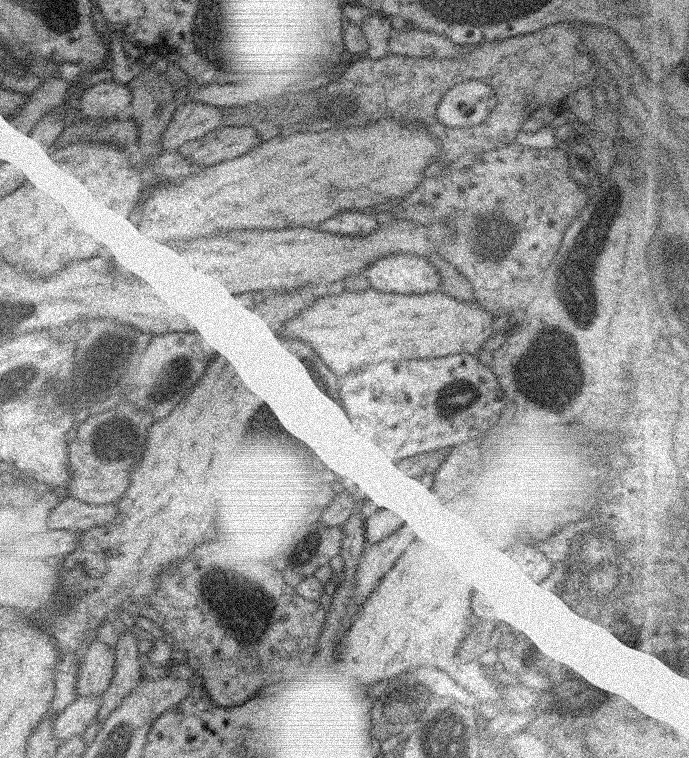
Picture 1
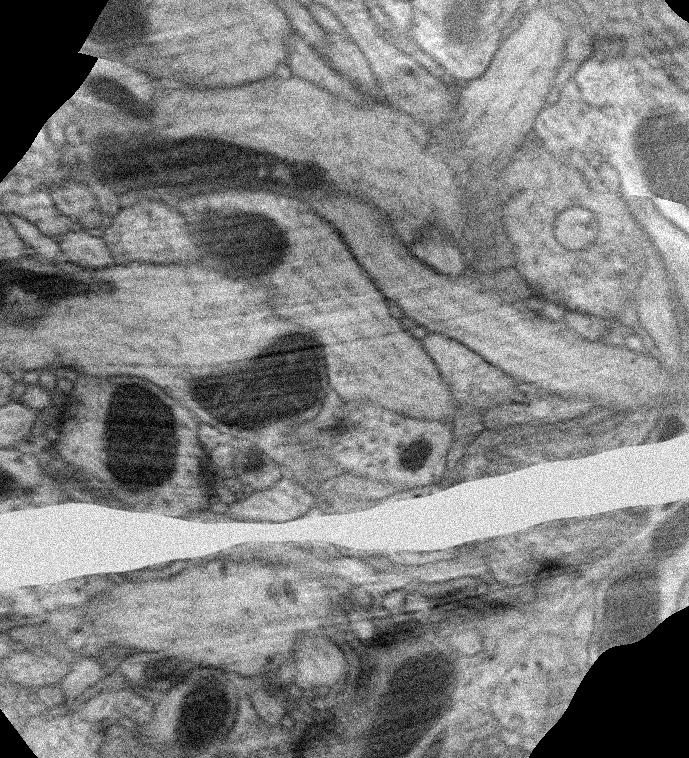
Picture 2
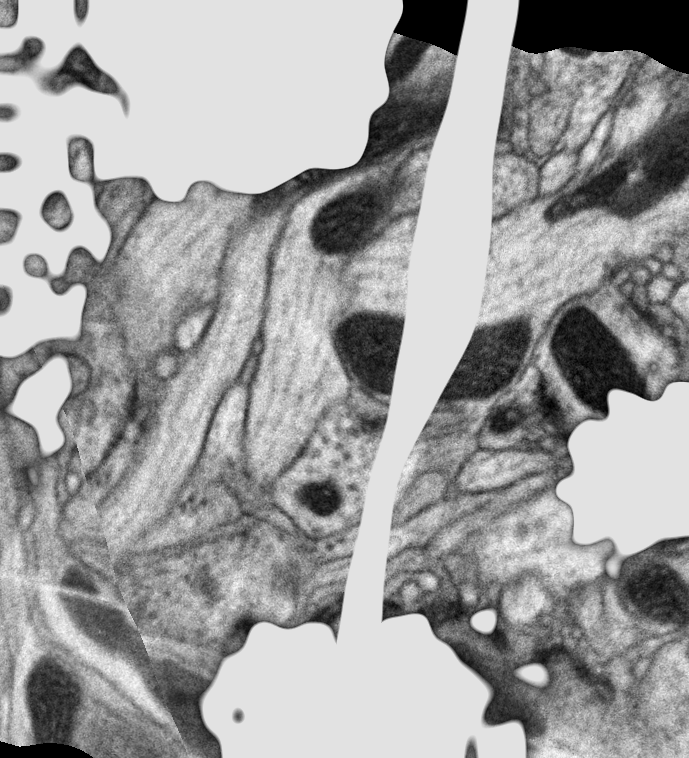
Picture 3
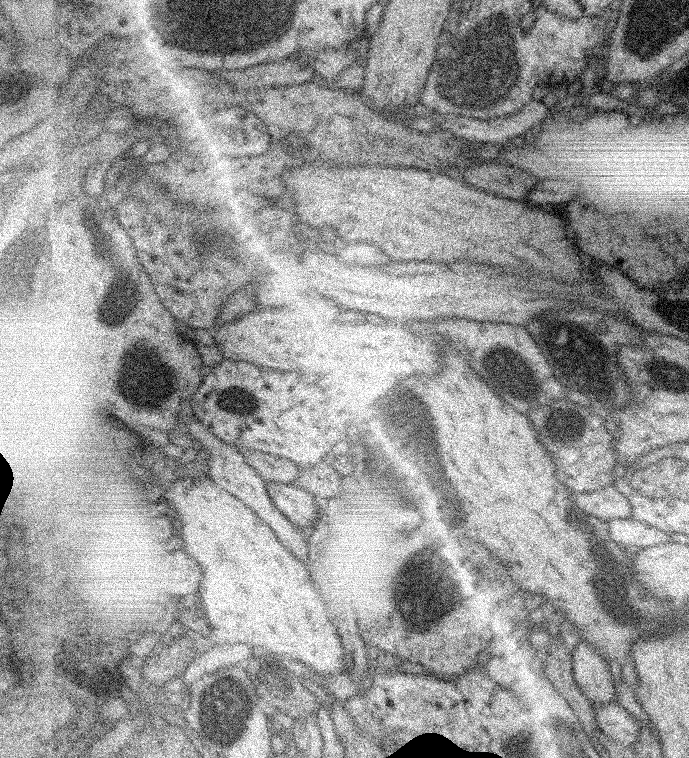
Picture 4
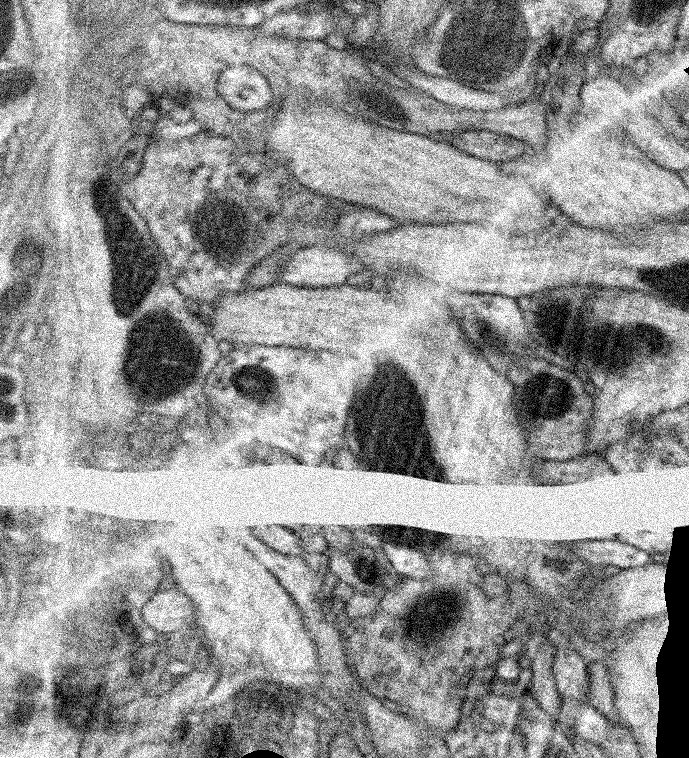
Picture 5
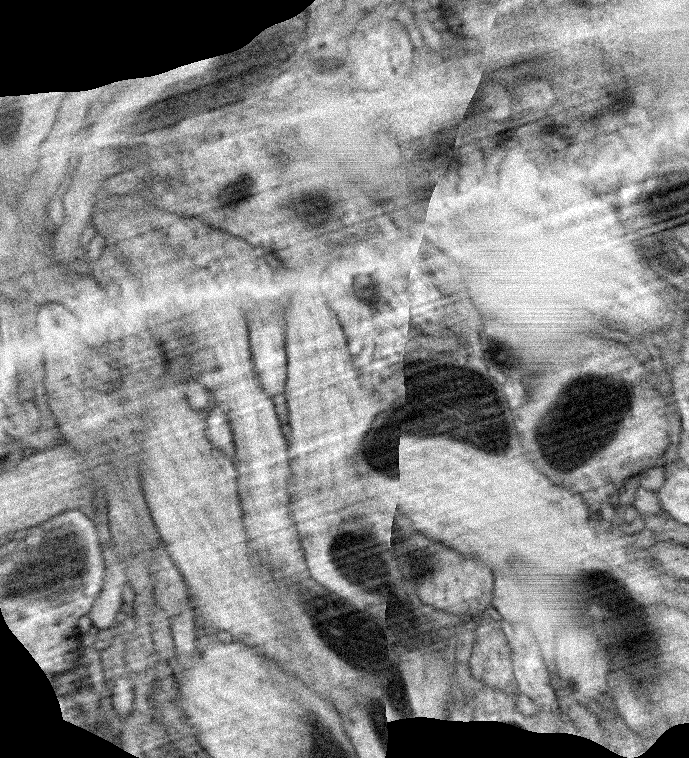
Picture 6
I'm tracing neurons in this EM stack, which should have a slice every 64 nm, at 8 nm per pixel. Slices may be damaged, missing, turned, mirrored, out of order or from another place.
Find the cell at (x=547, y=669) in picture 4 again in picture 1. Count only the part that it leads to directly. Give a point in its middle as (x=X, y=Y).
(x=128, y=671)

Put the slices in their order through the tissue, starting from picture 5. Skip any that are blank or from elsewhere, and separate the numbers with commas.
5, 1, 4, 6, 3, 2

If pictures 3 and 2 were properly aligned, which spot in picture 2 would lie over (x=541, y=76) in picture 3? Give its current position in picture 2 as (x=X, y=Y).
(x=60, y=152)

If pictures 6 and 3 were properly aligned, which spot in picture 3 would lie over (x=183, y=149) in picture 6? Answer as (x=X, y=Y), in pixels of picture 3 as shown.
(x=144, y=619)

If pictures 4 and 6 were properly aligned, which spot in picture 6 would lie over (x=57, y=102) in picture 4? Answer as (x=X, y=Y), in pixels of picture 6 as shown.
(x=28, y=158)

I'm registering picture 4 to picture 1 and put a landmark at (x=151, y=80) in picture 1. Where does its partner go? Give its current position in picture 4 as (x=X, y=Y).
(x=559, y=110)

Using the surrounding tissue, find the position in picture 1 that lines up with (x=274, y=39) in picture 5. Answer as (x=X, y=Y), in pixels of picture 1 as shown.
(x=435, y=58)

